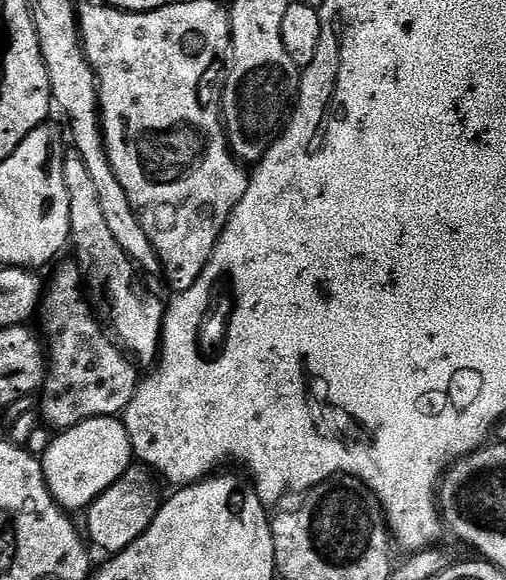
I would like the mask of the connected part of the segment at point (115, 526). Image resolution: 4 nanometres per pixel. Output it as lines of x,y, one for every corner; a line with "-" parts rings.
132,465
86,509
88,539
108,555
117,555
131,546
157,517
161,497
152,479
152,473
144,465

